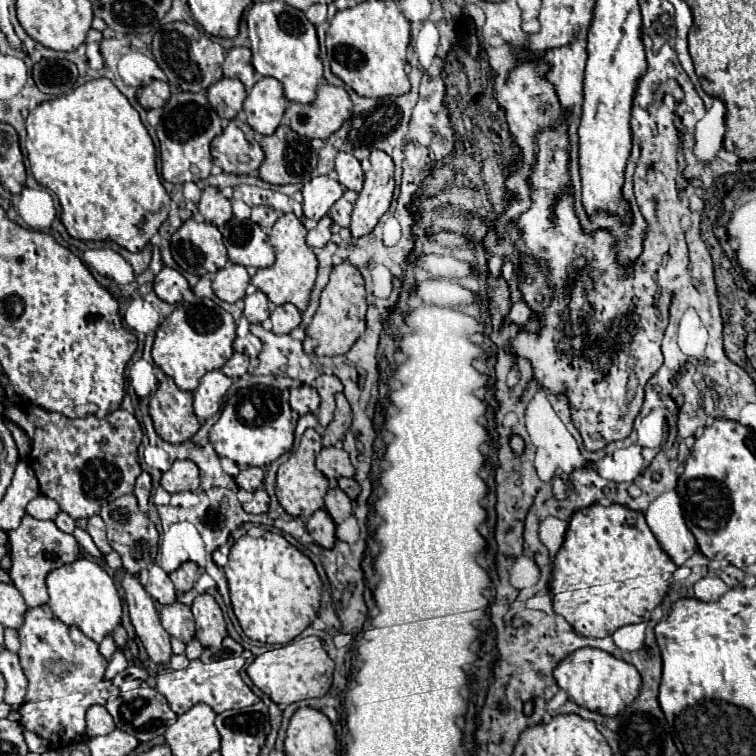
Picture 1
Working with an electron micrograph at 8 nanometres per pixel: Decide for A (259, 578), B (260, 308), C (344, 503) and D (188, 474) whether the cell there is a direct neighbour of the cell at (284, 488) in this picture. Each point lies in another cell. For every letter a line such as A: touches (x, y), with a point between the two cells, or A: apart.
A: apart
B: apart
C: touches (324, 496)
D: apart

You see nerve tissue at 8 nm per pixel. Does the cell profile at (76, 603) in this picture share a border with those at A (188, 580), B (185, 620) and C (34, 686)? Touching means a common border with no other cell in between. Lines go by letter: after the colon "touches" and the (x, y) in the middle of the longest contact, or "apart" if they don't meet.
A: apart
B: apart
C: touches (71, 625)

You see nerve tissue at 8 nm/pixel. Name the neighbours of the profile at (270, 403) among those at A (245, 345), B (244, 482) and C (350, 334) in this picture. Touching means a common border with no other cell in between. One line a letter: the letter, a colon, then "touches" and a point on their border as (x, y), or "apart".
A: apart
B: touches (252, 465)
C: apart

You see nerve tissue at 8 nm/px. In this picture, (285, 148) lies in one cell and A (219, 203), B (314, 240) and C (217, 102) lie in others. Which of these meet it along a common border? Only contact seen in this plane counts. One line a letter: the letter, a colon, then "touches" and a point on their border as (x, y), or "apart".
A: apart
B: apart
C: apart

